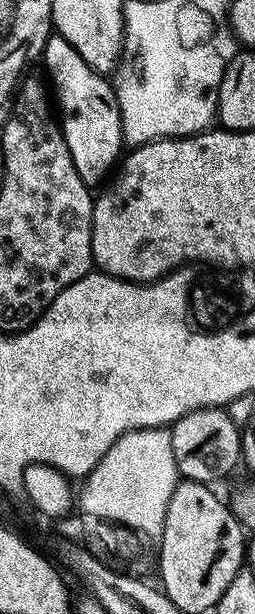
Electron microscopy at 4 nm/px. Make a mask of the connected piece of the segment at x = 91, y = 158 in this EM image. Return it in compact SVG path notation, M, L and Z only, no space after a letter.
M56 33L50 34L45 43L44 63L49 70L47 79L51 84L56 106L59 108L61 132L67 141L67 149L71 149L75 173L79 173L84 183L96 185L101 178L104 180L118 166L123 155L121 147L123 148L125 143L125 134L114 84L110 80L108 83L105 80L108 78L102 72L87 65L87 61L79 57L71 41Z

